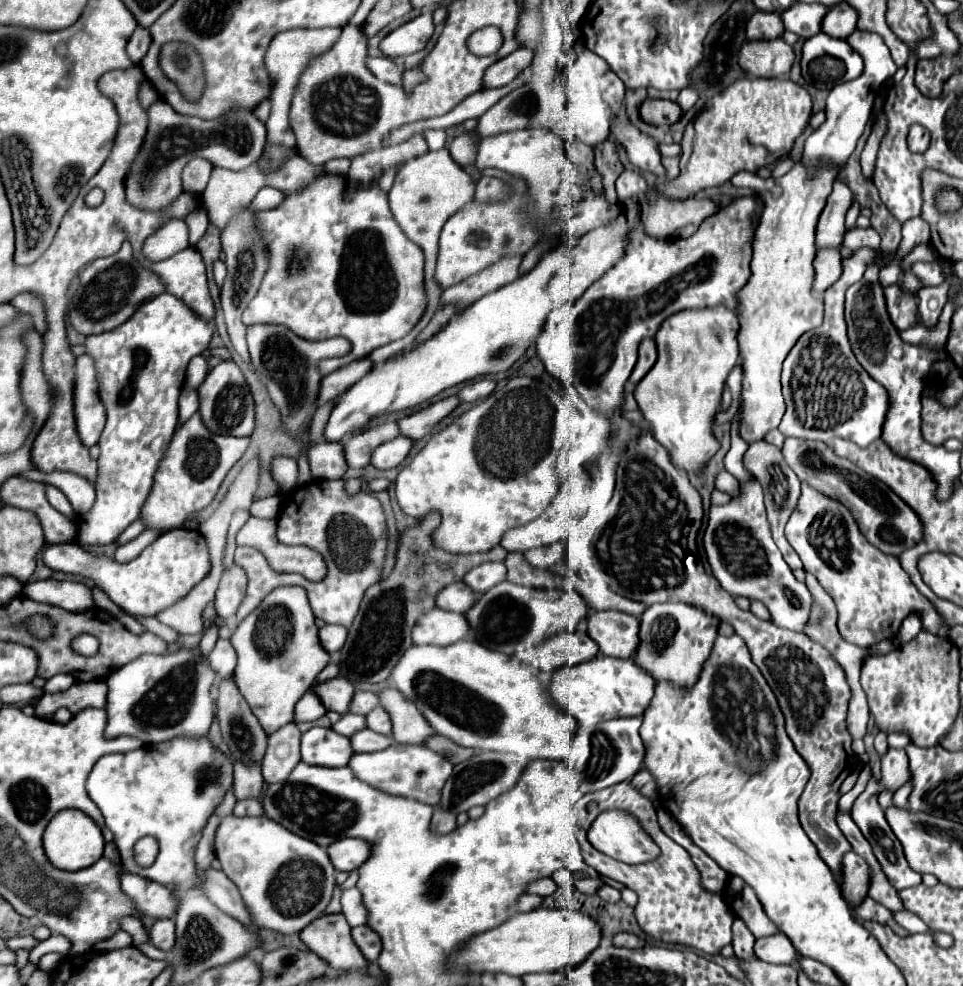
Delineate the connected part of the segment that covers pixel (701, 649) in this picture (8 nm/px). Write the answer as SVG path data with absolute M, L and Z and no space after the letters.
M653 604L641 616L641 644L635 654L635 662L645 668L657 682L669 680L681 688L691 688L697 680L703 662L707 660L711 646L717 638L719 618L689 604Z

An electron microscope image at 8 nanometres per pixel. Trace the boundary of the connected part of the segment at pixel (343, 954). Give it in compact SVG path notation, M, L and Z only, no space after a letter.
M323 914L301 930L305 946L335 970L367 968L367 960L351 938L351 926L343 914Z

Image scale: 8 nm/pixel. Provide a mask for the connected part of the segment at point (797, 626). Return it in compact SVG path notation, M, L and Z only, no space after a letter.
M757 480L741 484L741 496L731 500L729 504L711 506L703 544L713 576L731 596L759 600L769 608L771 620L777 626L793 632L803 632L807 618L811 616L813 596L807 586L791 574L791 568L787 566L771 538L765 518L763 490Z

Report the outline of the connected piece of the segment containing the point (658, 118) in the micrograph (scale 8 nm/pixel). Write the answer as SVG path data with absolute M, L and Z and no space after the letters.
M645 100L639 108L639 114L649 124L671 126L681 120L683 110L677 102L671 102L671 100Z

